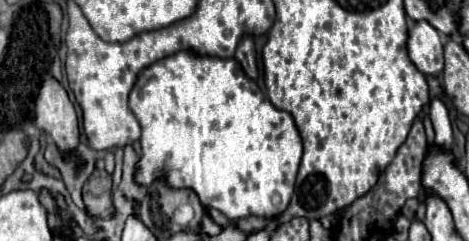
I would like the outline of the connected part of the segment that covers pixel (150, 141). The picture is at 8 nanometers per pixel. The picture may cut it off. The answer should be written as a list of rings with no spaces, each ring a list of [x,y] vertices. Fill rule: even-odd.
[[[180,50],[172,56],[166,56],[162,60],[156,60],[154,64],[150,64],[148,68],[144,68],[130,92],[130,110],[134,112],[134,116],[138,118],[140,126],[142,126],[142,158],[138,162],[138,174],[136,180],[144,186],[152,184],[152,180],[156,180],[156,172],[168,172],[168,180],[172,180],[172,184],[176,184],[176,188],[192,188],[198,196],[202,206],[206,208],[218,208],[220,212],[224,212],[228,218],[246,218],[248,214],[256,214],[256,216],[266,216],[266,218],[274,218],[278,214],[282,214],[288,204],[290,204],[290,196],[294,190],[294,180],[296,180],[296,172],[300,166],[300,156],[303,154],[302,140],[300,134],[296,132],[294,120],[292,116],[288,116],[288,112],[278,110],[264,94],[262,90],[256,86],[256,82],[252,78],[248,78],[240,64],[234,58],[216,58],[216,56],[200,56],[194,54],[192,50]]]

